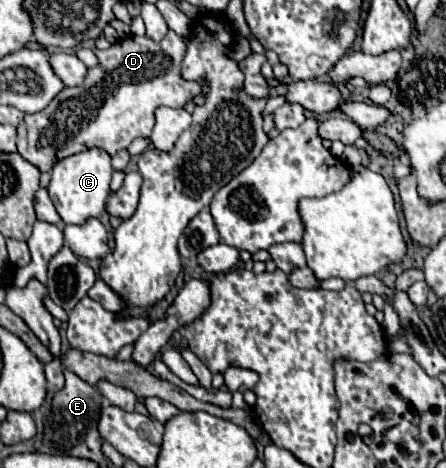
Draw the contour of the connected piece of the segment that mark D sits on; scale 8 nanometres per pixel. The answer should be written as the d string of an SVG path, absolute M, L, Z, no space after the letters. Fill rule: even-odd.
M171 30L161 42L153 42L145 36L129 36L115 42L109 50L95 50L99 66L89 68L81 86L65 88L45 110L25 114L25 120L17 126L17 152L41 172L51 172L57 160L81 152L83 148L99 146L115 154L127 148L135 138L149 136L159 106L183 108L189 100L199 96L199 84L181 76L185 52L185 40ZM105 84L115 86L103 92Z

